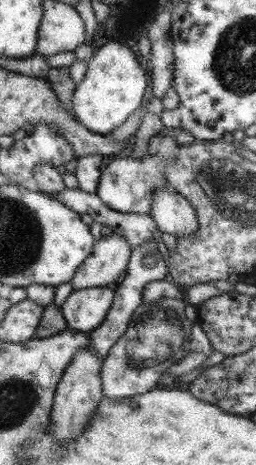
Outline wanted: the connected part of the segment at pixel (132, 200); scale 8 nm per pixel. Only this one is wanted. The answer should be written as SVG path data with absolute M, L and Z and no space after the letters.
M159 132L149 140L147 152L141 161L129 155L127 159L116 158L110 162L102 173L97 194L114 211L151 215L152 193L156 187L170 186L167 179L168 165L178 157L178 147L181 145L174 137Z

